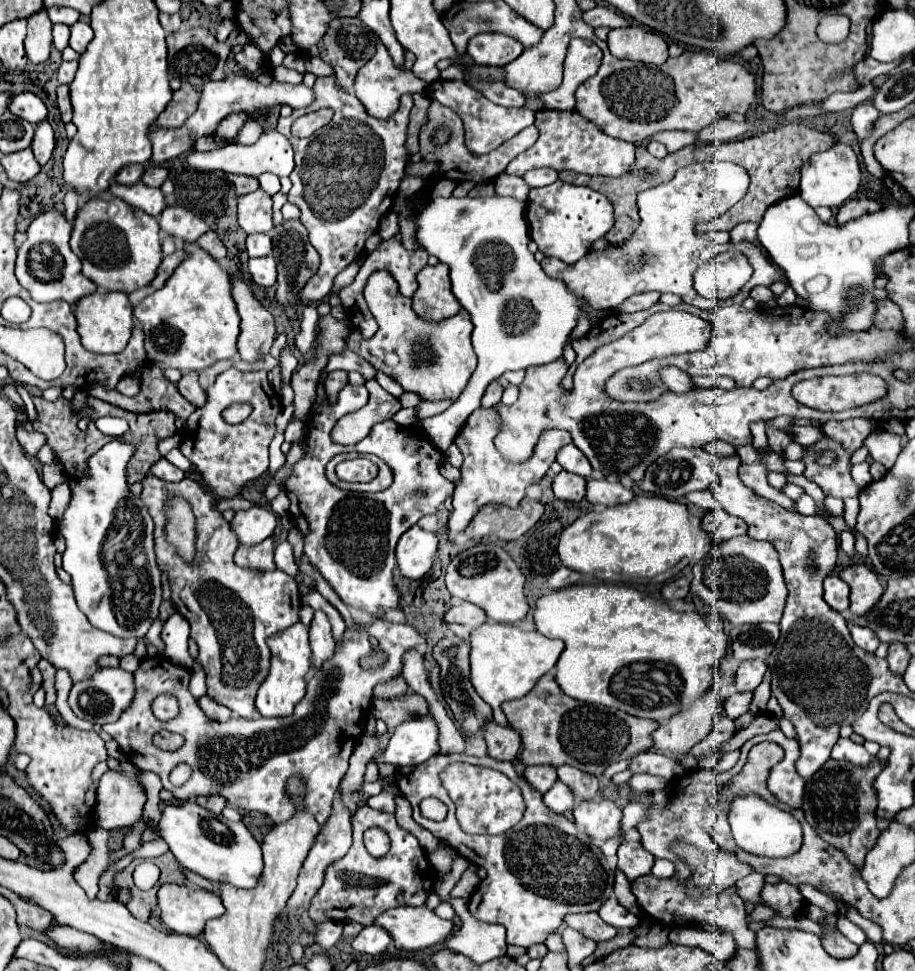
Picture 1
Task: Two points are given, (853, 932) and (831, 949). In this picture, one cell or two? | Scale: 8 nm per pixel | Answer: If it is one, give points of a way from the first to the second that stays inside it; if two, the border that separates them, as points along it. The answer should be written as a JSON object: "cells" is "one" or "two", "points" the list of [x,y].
{"cells":"two","points":[[834,921],[834,923],[837,924],[837,926],[839,927],[839,930],[850,941],[852,941],[852,943],[855,943],[859,946]]}

